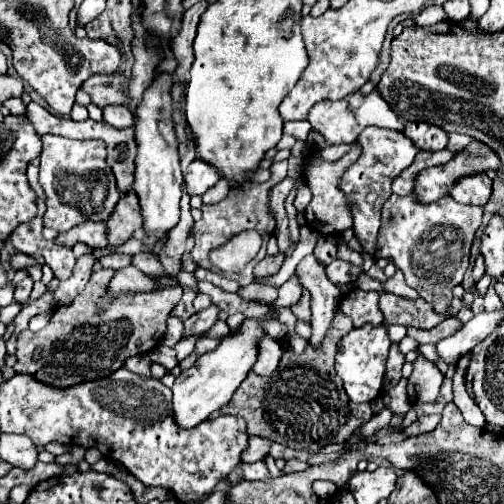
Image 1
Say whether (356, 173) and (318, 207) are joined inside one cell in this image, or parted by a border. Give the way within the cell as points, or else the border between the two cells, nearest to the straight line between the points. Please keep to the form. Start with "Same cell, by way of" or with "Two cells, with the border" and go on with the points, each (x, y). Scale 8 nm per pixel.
Two cells, with the border (349, 207), (347, 206), (346, 196), (343, 196), (343, 193), (339, 190), (338, 183), (344, 171), (352, 163), (356, 163), (358, 157), (362, 155)

